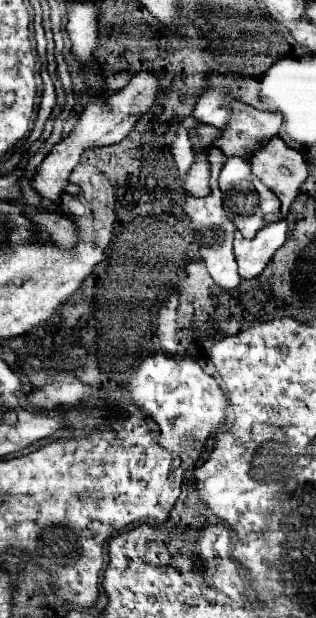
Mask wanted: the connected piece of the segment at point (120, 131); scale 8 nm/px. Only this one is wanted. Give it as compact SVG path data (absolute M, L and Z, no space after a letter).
M139 72L123 90L109 94L105 100L91 100L85 106L83 114L79 116L75 130L67 138L63 138L59 144L55 144L51 152L47 154L47 158L37 166L37 172L31 178L31 186L37 190L37 194L51 202L59 202L63 192L77 194L77 186L69 184L67 178L73 172L73 168L79 164L79 156L83 154L83 150L93 148L93 146L109 146L109 144L121 142L133 130L137 118L153 106L157 92L159 92L159 78L153 72Z

